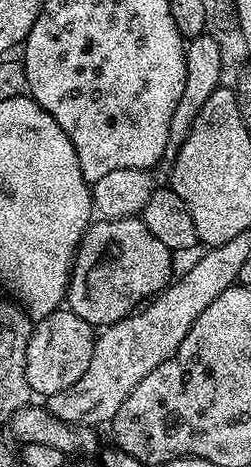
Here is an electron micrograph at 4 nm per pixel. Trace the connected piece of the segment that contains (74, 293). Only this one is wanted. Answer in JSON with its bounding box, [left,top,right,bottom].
[66,218,173,329]

